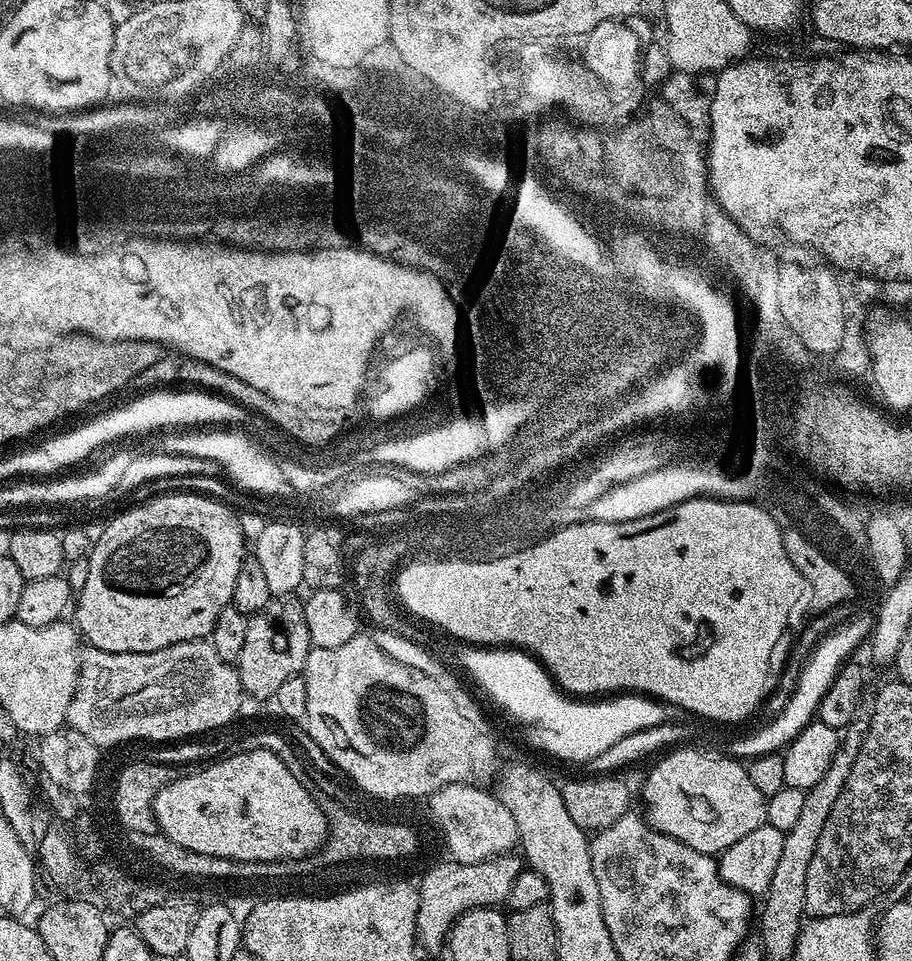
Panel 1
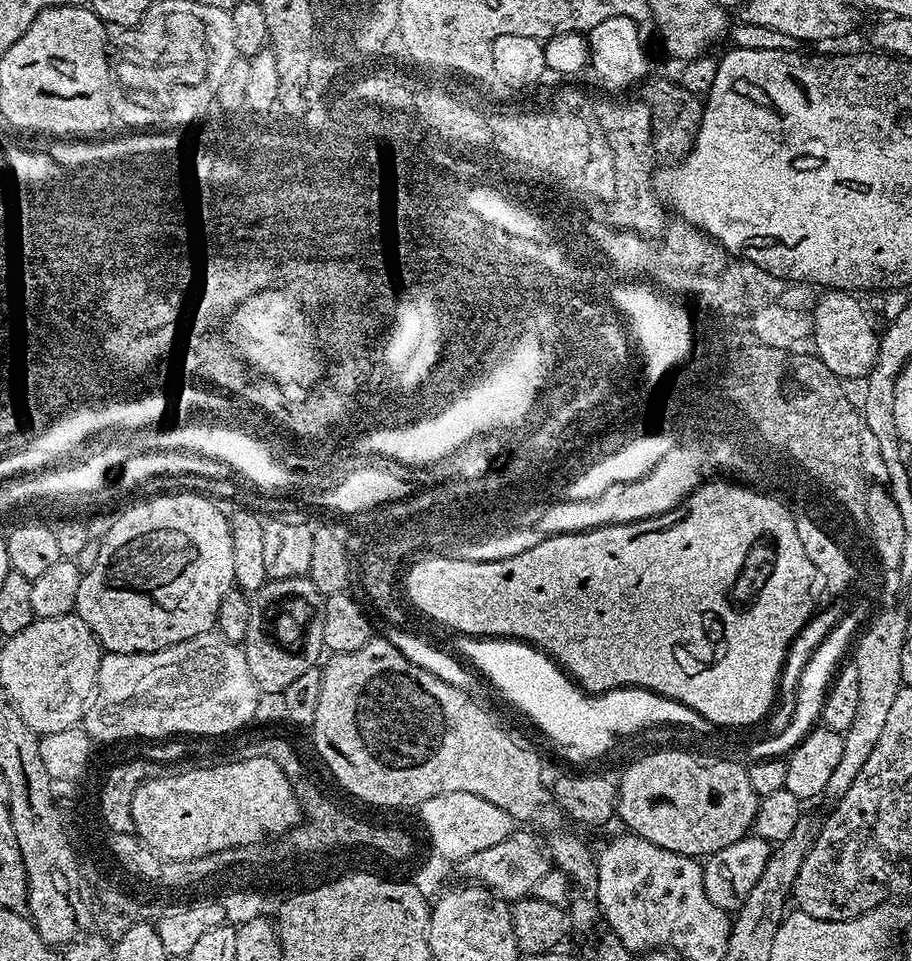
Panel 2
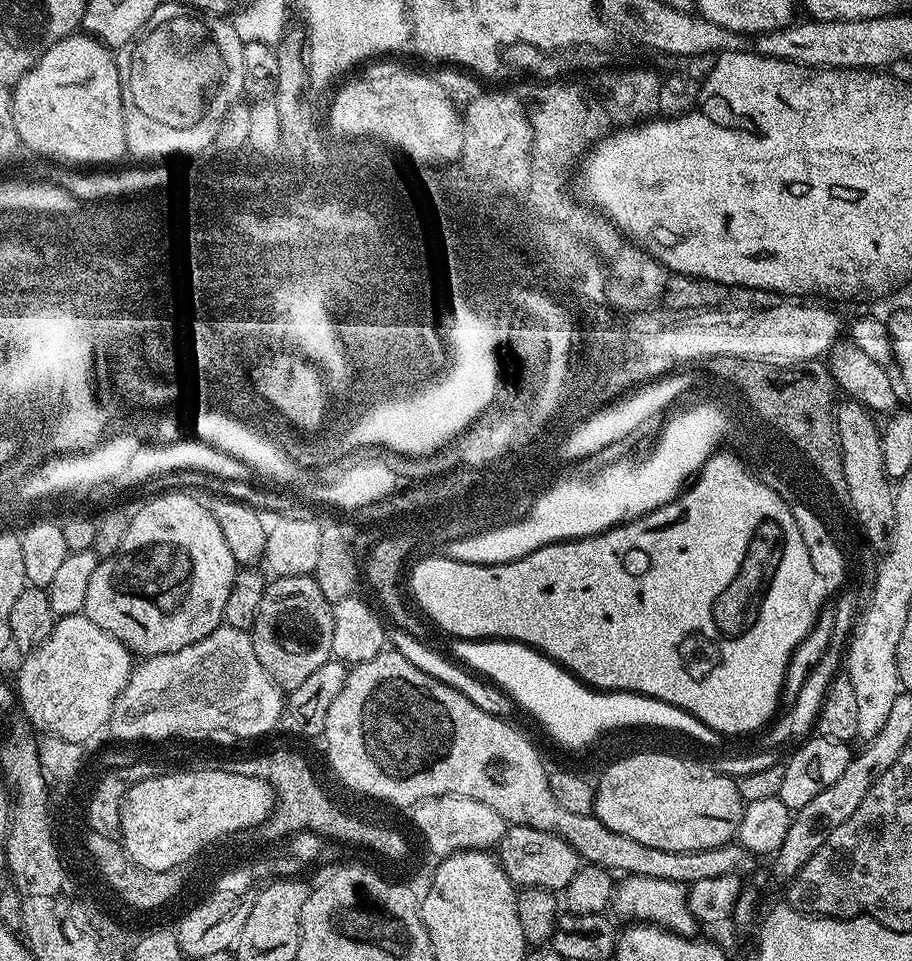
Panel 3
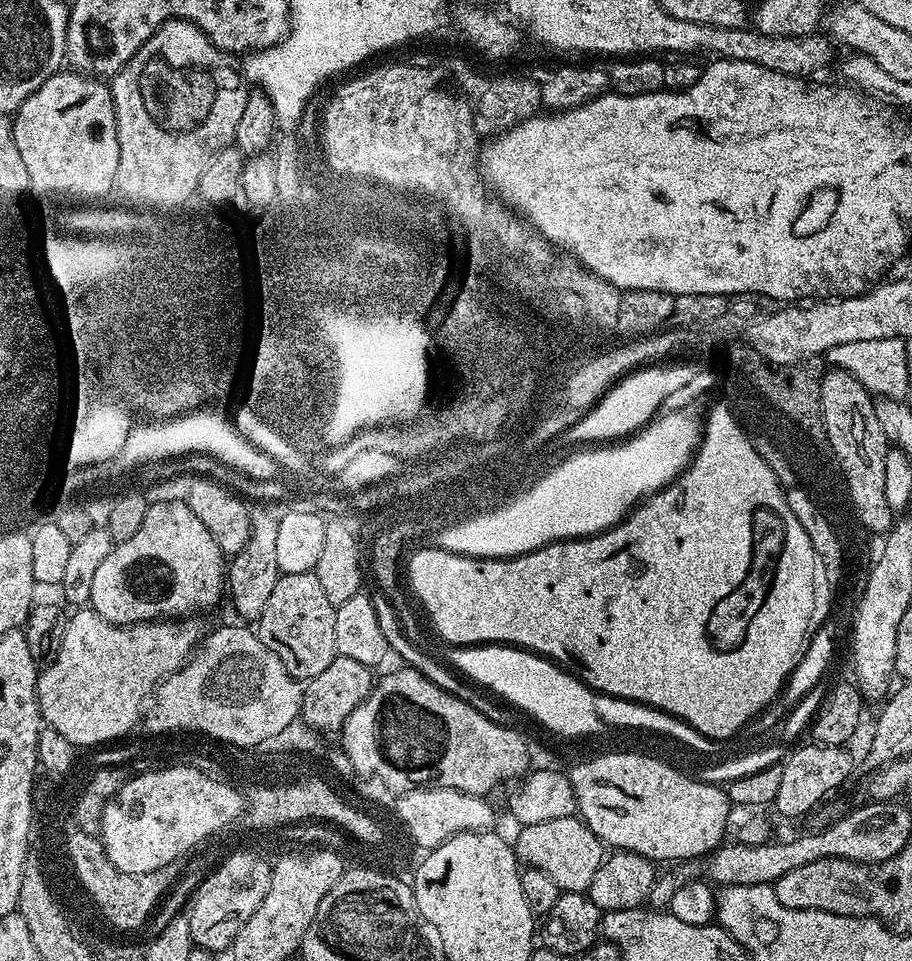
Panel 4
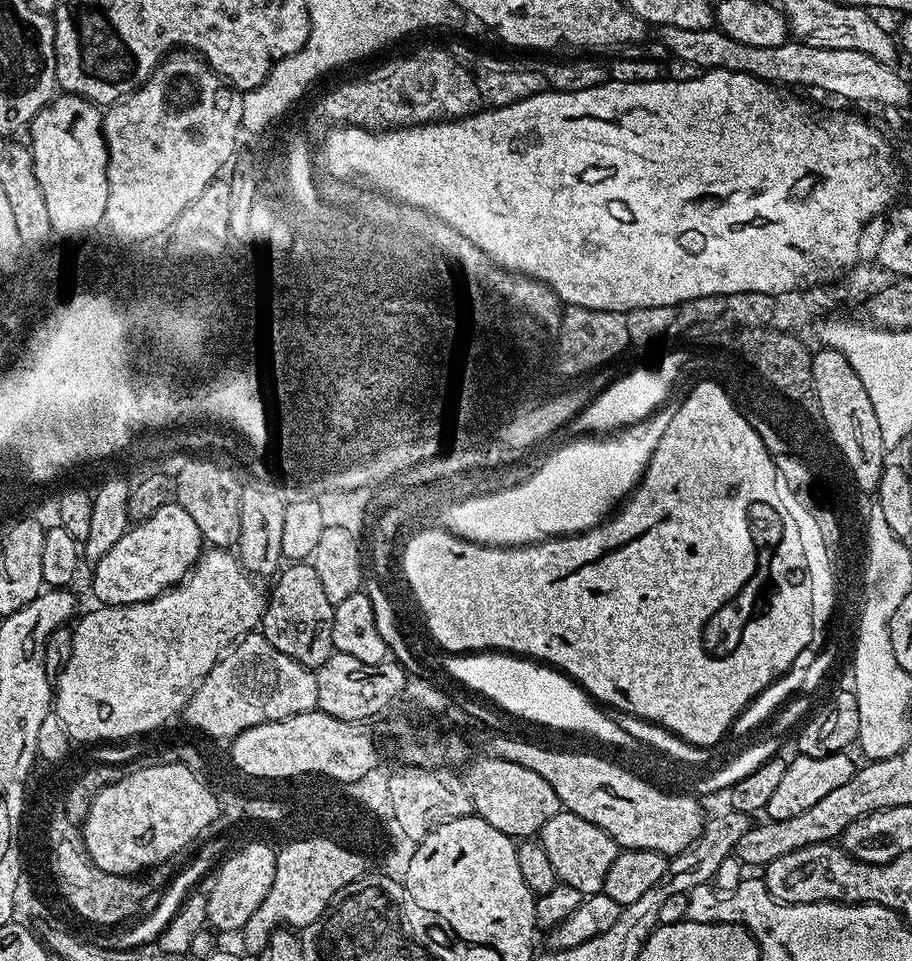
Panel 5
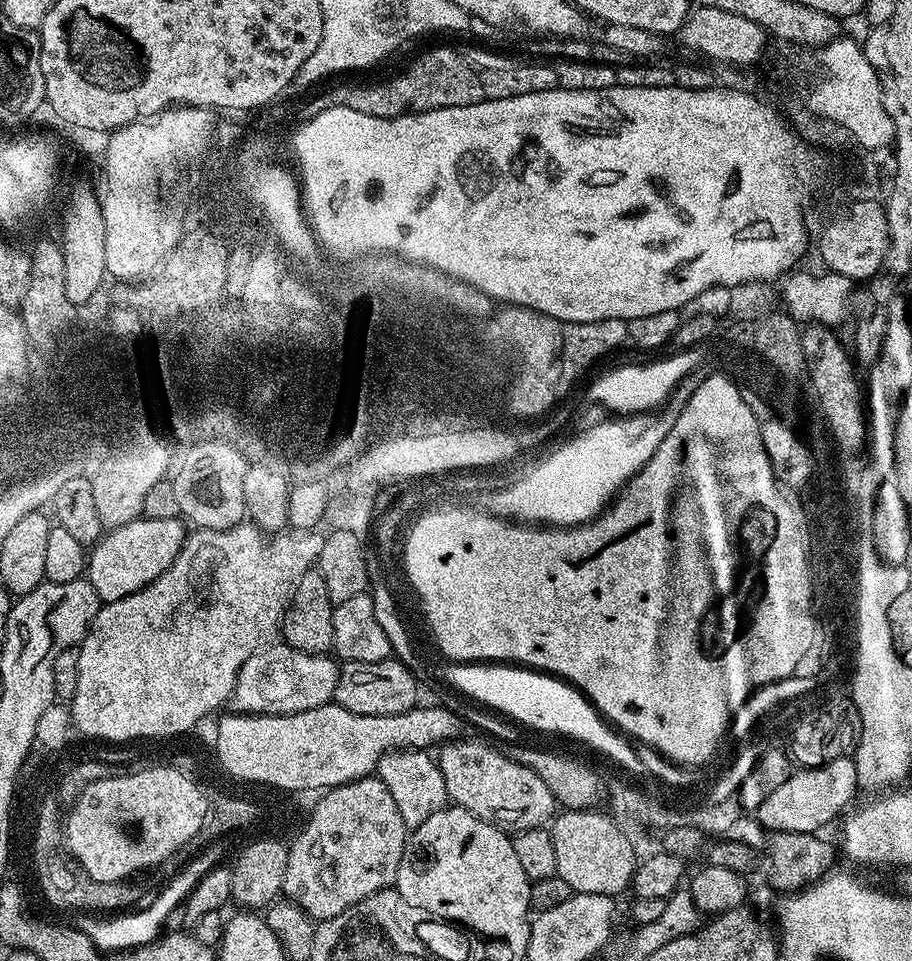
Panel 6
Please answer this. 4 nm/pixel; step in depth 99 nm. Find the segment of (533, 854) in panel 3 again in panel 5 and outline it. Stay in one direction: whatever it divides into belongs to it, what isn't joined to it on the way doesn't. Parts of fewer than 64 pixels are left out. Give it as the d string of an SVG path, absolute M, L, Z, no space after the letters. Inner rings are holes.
M561 810L542 826L538 833L538 842L546 850L550 858L550 866L554 866L559 883L574 886L583 896L590 897L603 893L606 874L610 866L614 866L618 846L606 830L602 830L594 822L586 822L586 818L578 818L578 814Z

